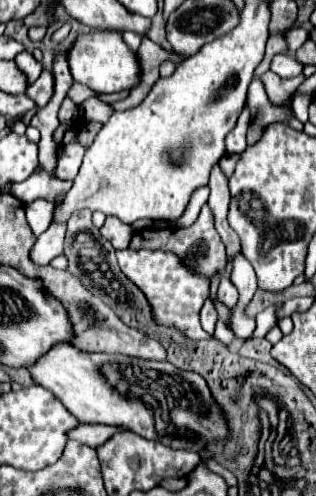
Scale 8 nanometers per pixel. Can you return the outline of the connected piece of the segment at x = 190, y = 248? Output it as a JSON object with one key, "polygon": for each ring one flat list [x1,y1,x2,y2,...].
{"polygon":[[208,204,202,206,202,212,196,220,196,224,192,224,190,228,164,228,164,230,142,230,138,234,134,234,130,248,150,248,150,250,174,250,178,256,182,256,182,260,186,260,186,264,190,264,190,268,194,268,196,272,214,276,218,270,224,270,226,266,226,250,224,244,214,228,214,214,210,210]]}

